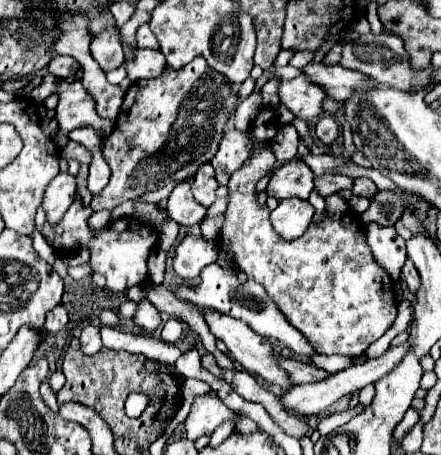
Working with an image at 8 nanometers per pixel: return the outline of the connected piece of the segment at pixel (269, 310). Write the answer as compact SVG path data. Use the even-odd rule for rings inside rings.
M211 263L203 269L199 285L181 285L175 291L175 295L177 295L177 299L195 303L199 307L215 307L217 311L225 311L227 315L245 321L261 337L279 341L285 347L293 349L293 353L301 355L303 359L309 359L311 355L315 355L313 347L305 341L305 337L287 321L287 317L281 313L281 309L277 309L277 303L265 293L265 287L255 281L239 283L233 269L221 269L217 263Z

